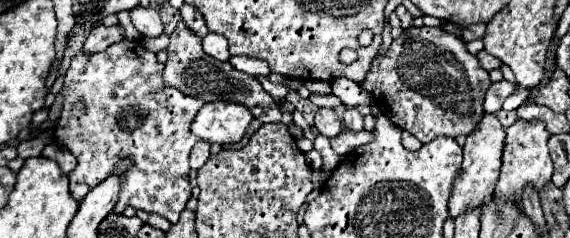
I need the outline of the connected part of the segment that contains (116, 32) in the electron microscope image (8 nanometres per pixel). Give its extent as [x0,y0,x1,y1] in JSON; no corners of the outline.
[82,25,124,53]

